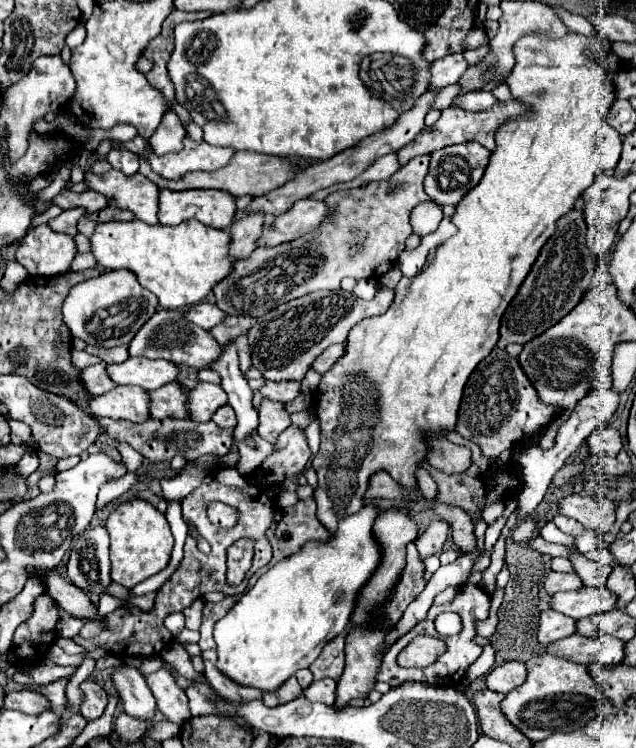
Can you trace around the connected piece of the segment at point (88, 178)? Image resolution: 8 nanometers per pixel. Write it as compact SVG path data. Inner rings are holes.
M108 170L104 174L86 172L84 182L88 188L106 196L108 204L114 208L130 210L134 216L146 224L158 224L158 186L150 182L140 172L134 176L124 176L118 170Z

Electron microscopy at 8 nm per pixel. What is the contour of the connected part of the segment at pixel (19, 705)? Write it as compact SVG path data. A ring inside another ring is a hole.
M24 688L18 692L6 692L4 694L4 708L36 716L48 708L48 700L44 696L38 696L30 688Z

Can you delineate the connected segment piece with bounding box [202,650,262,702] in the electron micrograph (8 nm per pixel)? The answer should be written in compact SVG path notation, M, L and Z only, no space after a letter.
M216 650L202 652L202 660L206 664L204 676L208 678L212 688L222 698L234 700L234 702L248 702L248 700L254 700L254 698L262 698L262 694L256 688L246 688L246 686L234 684L230 678L226 678L226 676L222 676L222 672L218 672L218 668L216 668Z

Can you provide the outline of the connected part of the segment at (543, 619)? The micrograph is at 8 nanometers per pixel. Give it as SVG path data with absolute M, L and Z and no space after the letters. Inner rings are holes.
M542 610L538 620L538 642L552 644L576 632L576 622L556 610Z

